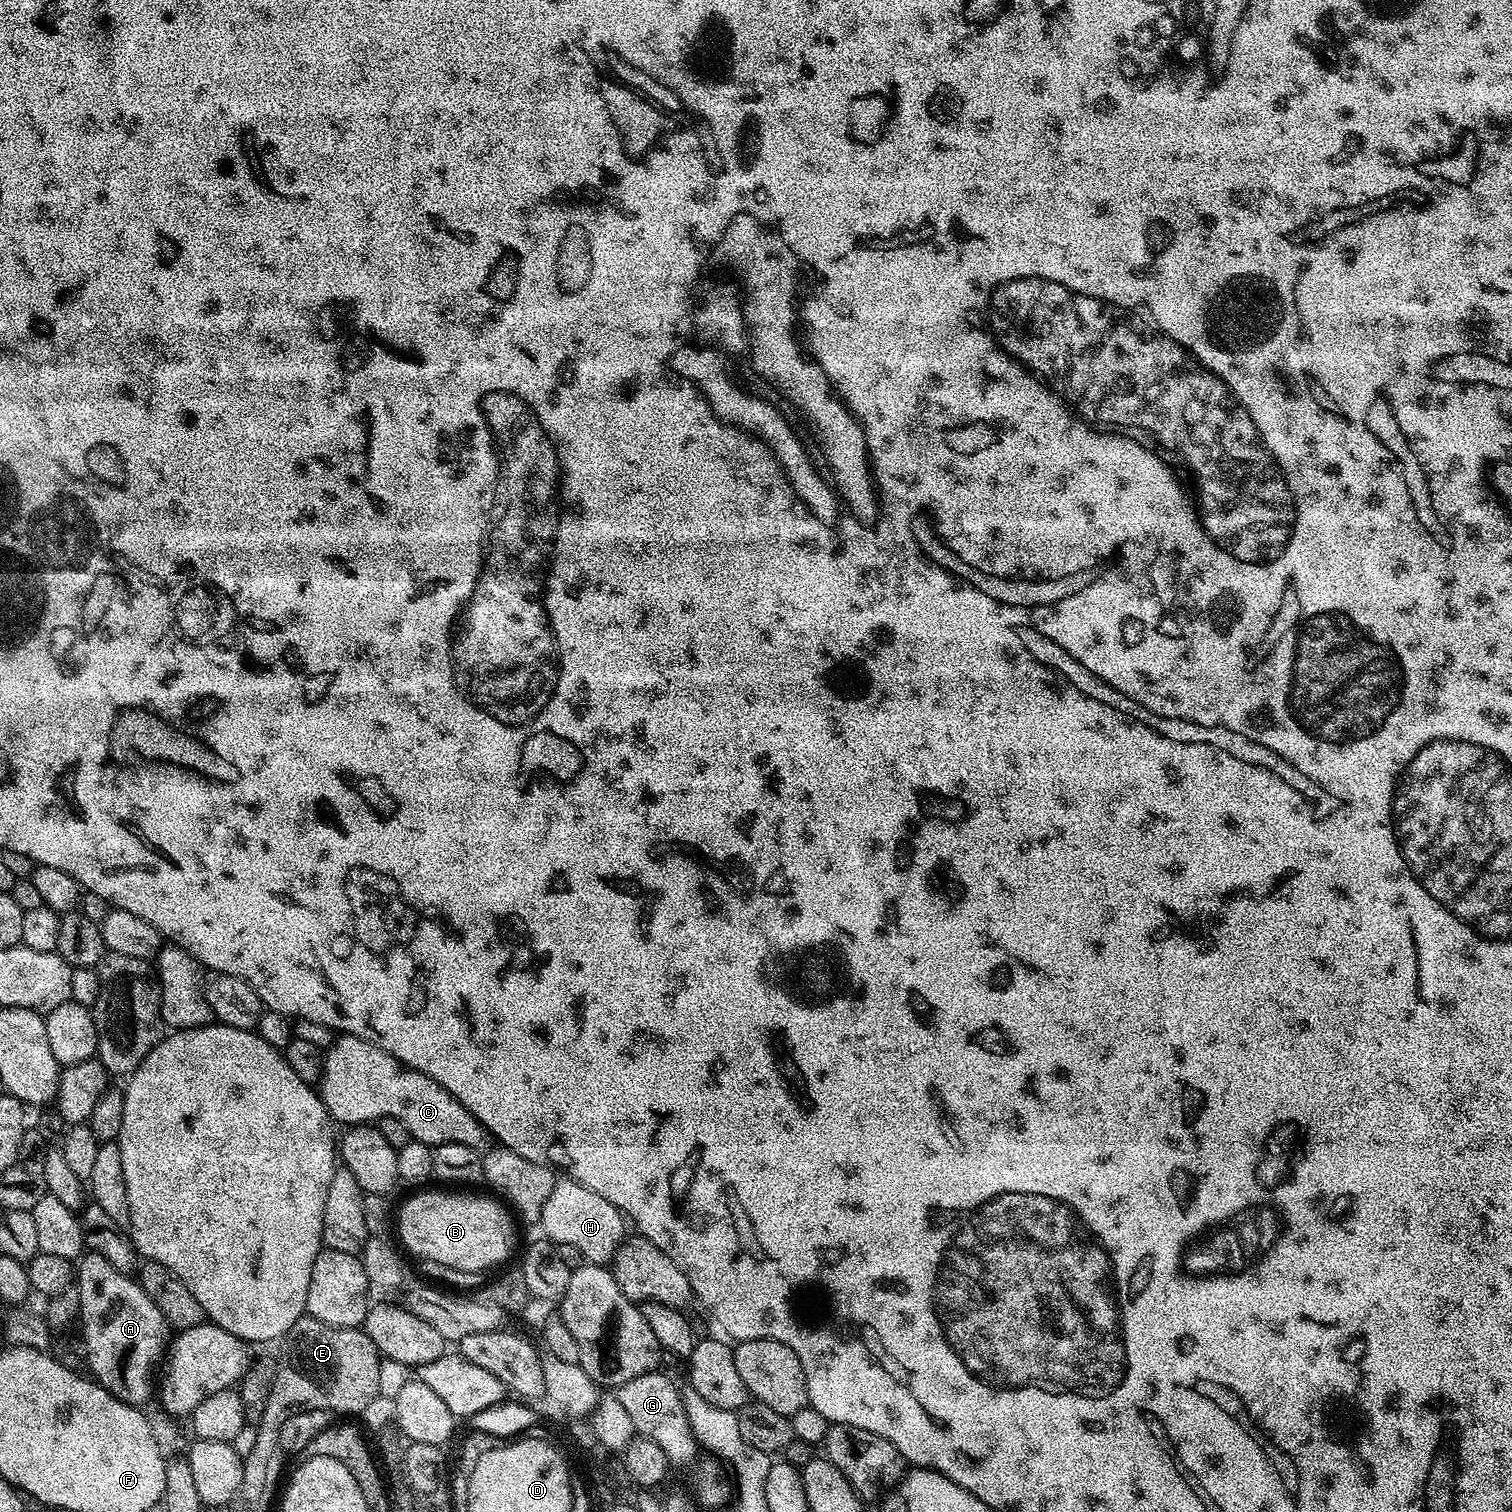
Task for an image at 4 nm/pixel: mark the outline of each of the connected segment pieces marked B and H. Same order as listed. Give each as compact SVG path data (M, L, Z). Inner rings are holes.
M420 1190L401 1208L398 1208L398 1228L400 1224L399 1243L409 1248L421 1261L433 1260L447 1268L458 1270L462 1274L468 1272L484 1272L495 1264L500 1264L512 1252L516 1244L516 1228L512 1225L514 1216L499 1199L487 1200L484 1196L459 1196L456 1190L440 1190L433 1196L427 1196Z
M571 1178L557 1179L554 1190L550 1190L550 1198L546 1198L546 1206L542 1208L539 1227L544 1228L543 1235L553 1244L574 1246L584 1255L590 1264L607 1265L616 1259L616 1252L626 1239L626 1217L619 1212L602 1194L594 1194L586 1186Z

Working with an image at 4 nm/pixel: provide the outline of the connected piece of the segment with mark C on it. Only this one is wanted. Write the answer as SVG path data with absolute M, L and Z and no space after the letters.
M347 1034L336 1039L340 1040L334 1041L323 1053L324 1069L318 1081L318 1091L324 1109L337 1125L368 1124L389 1116L398 1118L398 1122L402 1122L402 1126L410 1130L413 1140L420 1140L423 1144L470 1146L481 1154L488 1151L490 1147L488 1131L480 1125L478 1118L474 1118L474 1114L470 1114L470 1110L466 1110L466 1106L462 1106L462 1102L455 1100L438 1082L434 1082L426 1074L416 1072L413 1068L401 1066L389 1052L384 1052L369 1040Z

